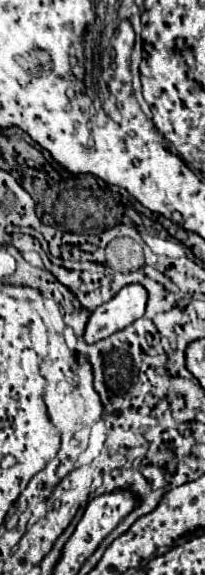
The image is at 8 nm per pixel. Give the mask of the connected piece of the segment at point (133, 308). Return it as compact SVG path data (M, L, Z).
M141 285L123 287L111 301L91 311L89 321L85 325L83 341L95 343L125 329L145 313L145 303L147 291Z

